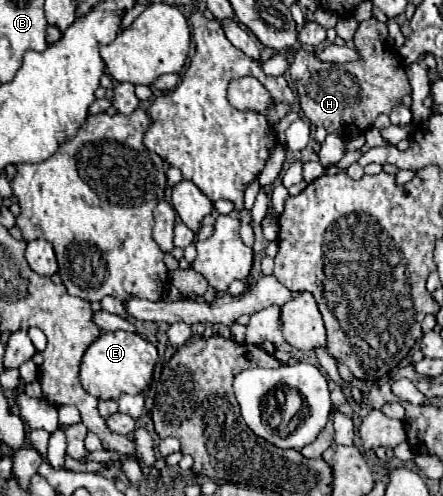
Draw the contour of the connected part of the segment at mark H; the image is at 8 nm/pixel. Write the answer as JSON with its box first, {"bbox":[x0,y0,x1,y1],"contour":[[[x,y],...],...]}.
{"bbox":[289,17,411,139],"contour":[[[375,17],[360,22],[353,41],[361,53],[361,61],[355,63],[327,63],[317,57],[313,49],[299,49],[289,67],[291,79],[297,87],[303,115],[315,127],[325,127],[327,133],[337,133],[347,139],[351,135],[369,129],[377,117],[377,111],[391,113],[405,95],[411,93],[405,67],[387,44],[388,29]]]}

